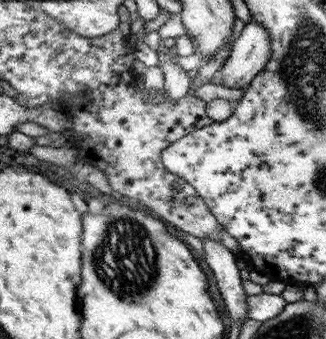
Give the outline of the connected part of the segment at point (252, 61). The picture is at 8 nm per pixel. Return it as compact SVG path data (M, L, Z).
M249 21L234 41L231 53L216 81L227 89L245 90L272 57L269 32L257 21Z

